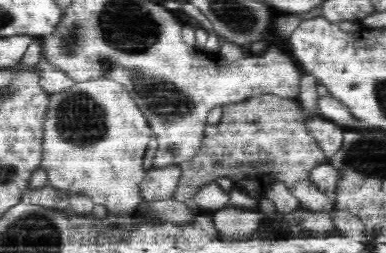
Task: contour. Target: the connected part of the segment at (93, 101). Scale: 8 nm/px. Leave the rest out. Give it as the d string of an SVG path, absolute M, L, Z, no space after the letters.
M97 78L50 94L43 114L42 130L43 160L40 169L47 173L48 186L63 191L67 196L86 195L96 205L107 207L109 215L131 214L137 209L143 199L140 185L147 178L144 156L149 139L154 134L143 111L123 85L108 78Z

